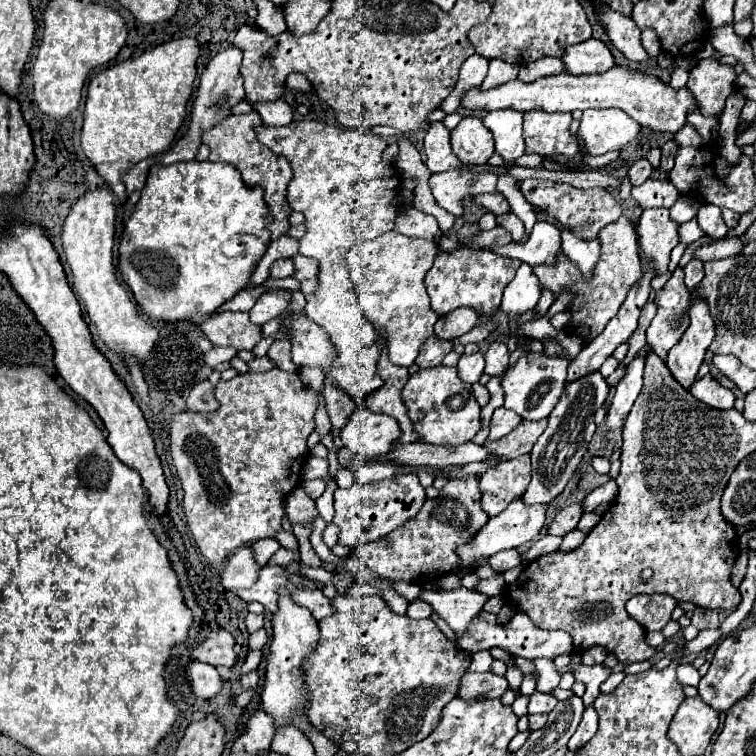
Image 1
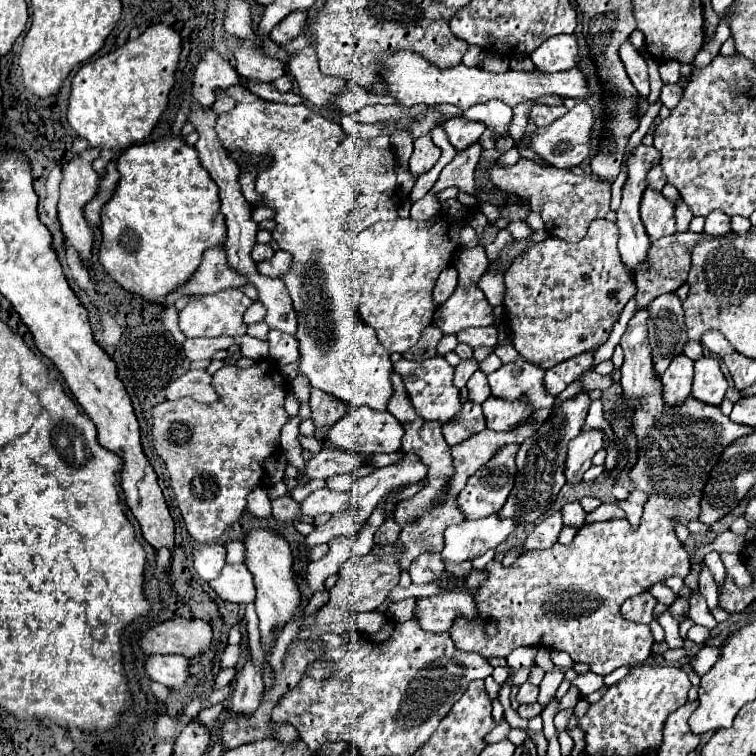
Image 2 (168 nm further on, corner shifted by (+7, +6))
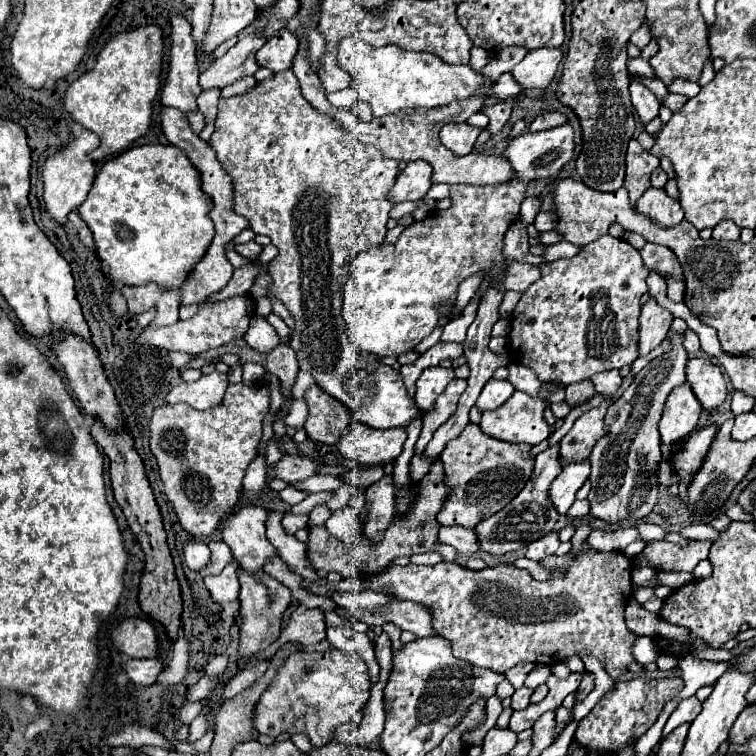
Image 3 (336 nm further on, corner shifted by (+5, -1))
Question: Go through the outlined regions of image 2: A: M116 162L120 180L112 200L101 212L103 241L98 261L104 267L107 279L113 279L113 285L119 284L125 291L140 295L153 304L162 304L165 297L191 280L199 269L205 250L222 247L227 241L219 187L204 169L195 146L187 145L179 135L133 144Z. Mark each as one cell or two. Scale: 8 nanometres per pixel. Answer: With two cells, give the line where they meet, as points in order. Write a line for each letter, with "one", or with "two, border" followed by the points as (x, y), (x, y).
A: one

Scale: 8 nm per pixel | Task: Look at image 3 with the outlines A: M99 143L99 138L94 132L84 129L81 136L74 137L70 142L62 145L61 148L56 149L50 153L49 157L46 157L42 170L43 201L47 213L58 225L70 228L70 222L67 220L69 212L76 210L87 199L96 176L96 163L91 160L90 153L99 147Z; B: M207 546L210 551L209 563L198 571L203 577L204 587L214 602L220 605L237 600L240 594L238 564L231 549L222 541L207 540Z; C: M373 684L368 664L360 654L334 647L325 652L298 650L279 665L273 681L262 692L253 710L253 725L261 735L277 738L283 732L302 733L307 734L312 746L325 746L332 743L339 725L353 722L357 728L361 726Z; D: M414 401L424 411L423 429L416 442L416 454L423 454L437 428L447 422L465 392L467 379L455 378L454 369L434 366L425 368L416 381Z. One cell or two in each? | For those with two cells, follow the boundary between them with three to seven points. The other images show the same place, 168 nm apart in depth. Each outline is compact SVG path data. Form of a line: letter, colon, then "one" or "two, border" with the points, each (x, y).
A: one
B: two, border (234, 559), (219, 573), (207, 574), (203, 577)
C: one
D: two, border (455, 378), (436, 397), (431, 407), (424, 412)

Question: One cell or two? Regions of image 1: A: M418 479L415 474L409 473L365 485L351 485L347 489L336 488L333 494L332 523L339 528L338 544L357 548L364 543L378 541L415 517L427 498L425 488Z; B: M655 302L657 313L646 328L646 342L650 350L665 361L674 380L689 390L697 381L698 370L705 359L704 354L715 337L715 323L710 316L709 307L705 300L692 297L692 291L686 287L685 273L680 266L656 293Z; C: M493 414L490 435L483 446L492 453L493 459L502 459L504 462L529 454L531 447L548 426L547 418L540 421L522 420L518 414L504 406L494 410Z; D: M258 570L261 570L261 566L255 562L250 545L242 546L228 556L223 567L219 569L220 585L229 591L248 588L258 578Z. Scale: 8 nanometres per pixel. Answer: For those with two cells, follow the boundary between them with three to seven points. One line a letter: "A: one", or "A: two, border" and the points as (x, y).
A: one
B: two, border (692, 297), (688, 308), (689, 324), (678, 341), (668, 351), (665, 361)
C: two, border (523, 420), (509, 433), (496, 440), (488, 441)
D: one

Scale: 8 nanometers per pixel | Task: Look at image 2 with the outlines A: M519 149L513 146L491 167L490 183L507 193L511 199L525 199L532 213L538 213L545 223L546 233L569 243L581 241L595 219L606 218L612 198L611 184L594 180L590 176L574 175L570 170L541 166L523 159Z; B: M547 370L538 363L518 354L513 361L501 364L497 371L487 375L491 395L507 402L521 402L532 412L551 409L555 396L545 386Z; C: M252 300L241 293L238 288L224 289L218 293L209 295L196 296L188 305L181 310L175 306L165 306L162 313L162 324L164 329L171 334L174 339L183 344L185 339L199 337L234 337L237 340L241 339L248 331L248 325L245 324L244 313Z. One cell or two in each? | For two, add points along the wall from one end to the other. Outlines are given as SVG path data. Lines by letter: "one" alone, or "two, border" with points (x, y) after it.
A: two, border (521, 159), (511, 165), (494, 165)
B: one
C: two, border (179, 312), (178, 326), (188, 337)

